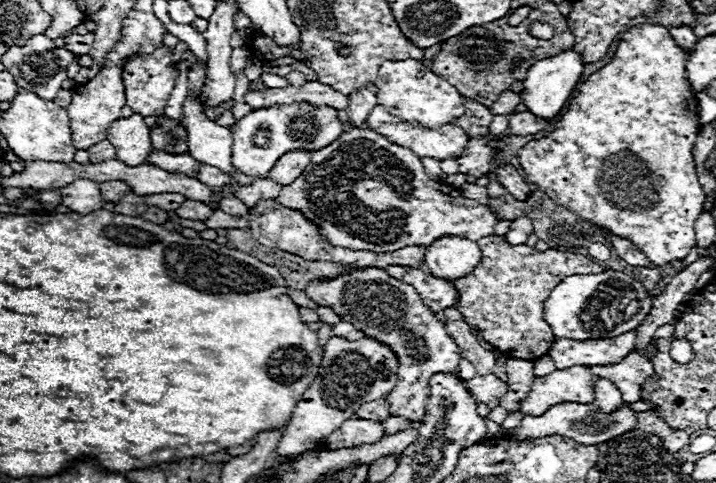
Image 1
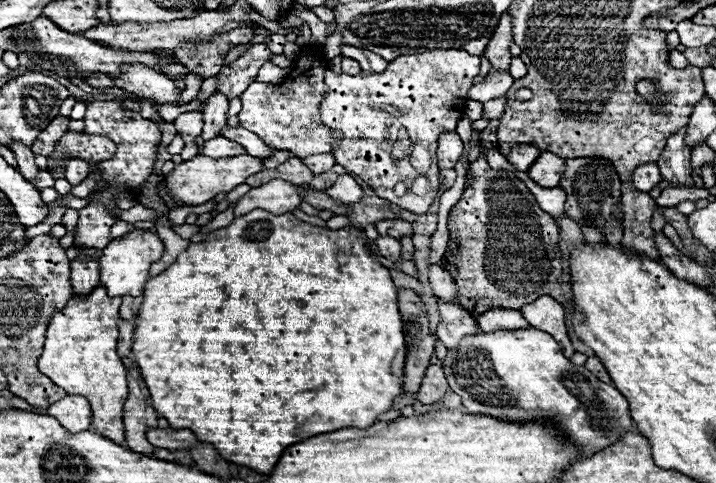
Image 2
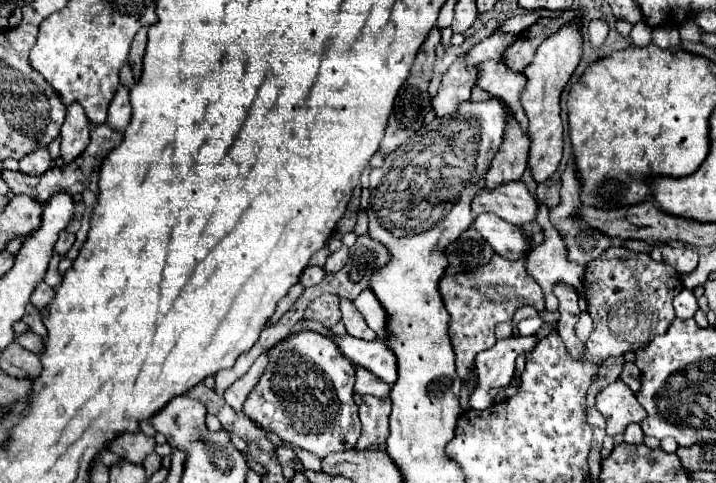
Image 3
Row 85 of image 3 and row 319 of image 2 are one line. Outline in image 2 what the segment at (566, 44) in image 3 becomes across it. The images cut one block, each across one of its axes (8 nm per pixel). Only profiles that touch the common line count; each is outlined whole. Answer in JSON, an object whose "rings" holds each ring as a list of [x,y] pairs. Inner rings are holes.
{"rings":[[[542,296],[526,306],[522,306],[522,316],[530,322],[532,328],[538,328],[542,332],[552,334],[558,344],[562,346],[562,352],[566,358],[570,358],[574,354],[572,342],[568,338],[568,330],[566,330],[566,318],[564,318],[564,308],[550,296]]]}

